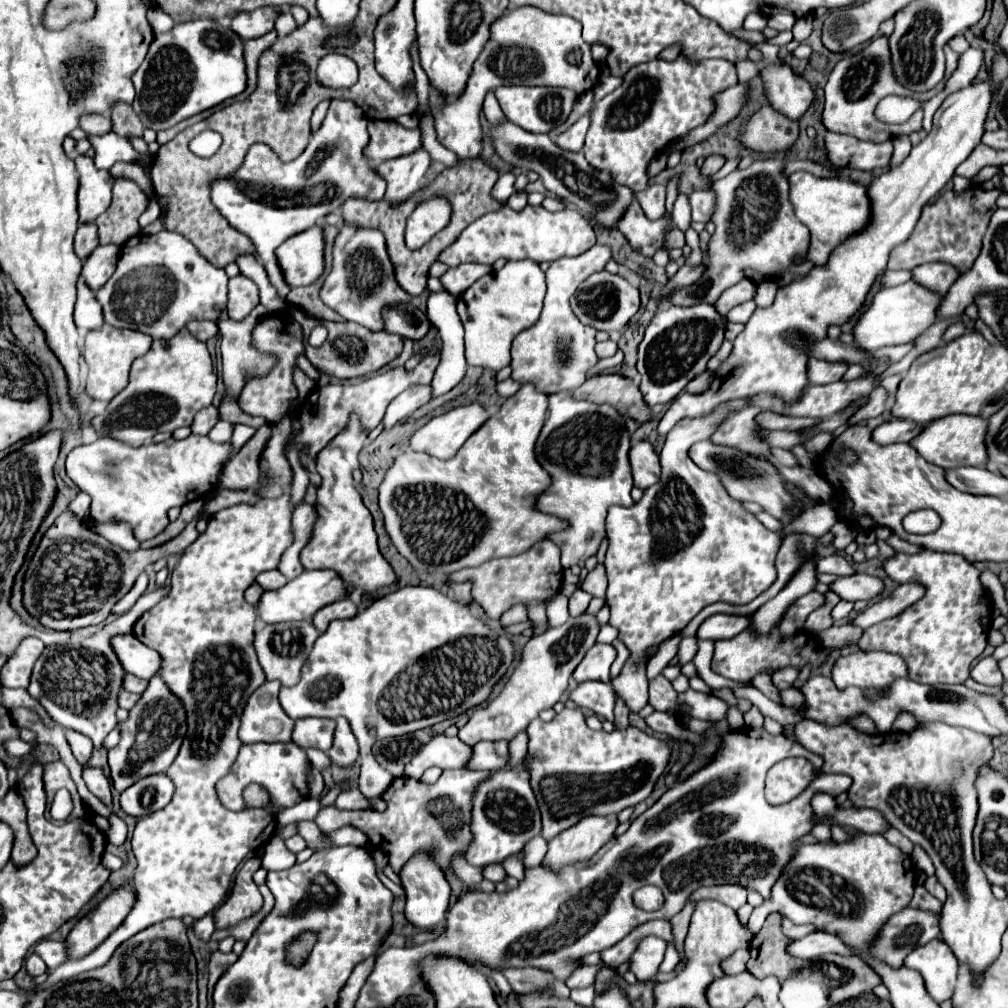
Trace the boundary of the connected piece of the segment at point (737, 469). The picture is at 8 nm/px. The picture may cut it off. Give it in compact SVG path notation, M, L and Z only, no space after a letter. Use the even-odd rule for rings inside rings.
M710 440L696 442L690 448L690 456L700 468L716 472L722 478L722 484L728 488L728 494L732 498L746 500L746 502L758 502L768 514L772 514L778 520L788 520L790 516L796 516L800 512L800 504L796 500L792 500L788 496L788 492L784 490L782 476L780 476L778 468L768 464L766 460L756 460L754 456L744 456L742 452L736 452L734 448L716 446ZM792 504L794 504L794 508L788 510L788 506L792 506Z

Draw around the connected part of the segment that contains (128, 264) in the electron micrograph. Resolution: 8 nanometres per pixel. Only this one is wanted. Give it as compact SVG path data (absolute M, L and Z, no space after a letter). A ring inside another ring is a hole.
M162 230L160 234L136 234L124 246L114 276L96 292L104 320L116 328L132 328L154 338L170 338L190 320L216 320L228 304L228 276L224 268L212 266L198 248L182 234Z

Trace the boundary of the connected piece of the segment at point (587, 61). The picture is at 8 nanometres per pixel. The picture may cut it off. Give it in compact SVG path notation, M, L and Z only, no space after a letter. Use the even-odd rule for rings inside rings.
M520 6L520 8L514 8L514 10L506 10L500 18L496 18L492 22L490 38L488 38L484 50L480 52L476 64L472 66L472 74L470 74L470 78L466 82L464 92L454 102L448 102L444 108L438 108L438 110L432 112L438 142L444 148L456 152L462 160L480 158L482 142L484 142L480 112L482 112L482 102L484 102L486 92L490 92L490 90L494 90L498 86L522 84L522 86L554 86L554 88L568 86L568 88L576 88L576 92L582 94L582 92L586 92L588 88L592 88L596 84L598 76L600 76L600 68L592 60L590 44L586 44L582 40L582 28L580 28L578 20L574 20L570 16L562 16L562 14L542 12L536 6Z

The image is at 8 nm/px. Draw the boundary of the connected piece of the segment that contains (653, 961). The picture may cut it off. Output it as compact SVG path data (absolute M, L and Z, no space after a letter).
M658 936L642 938L630 958L630 972L634 972L634 976L640 982L646 982L658 972L658 966L664 960L664 952L666 952L666 944Z

